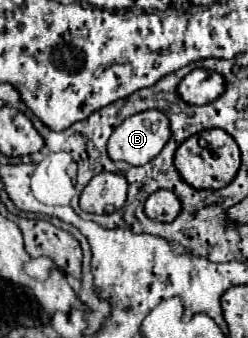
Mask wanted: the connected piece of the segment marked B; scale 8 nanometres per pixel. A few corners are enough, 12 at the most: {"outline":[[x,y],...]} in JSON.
{"outline":[[163,112],[123,120],[107,142],[113,162],[143,166],[169,140]]}

